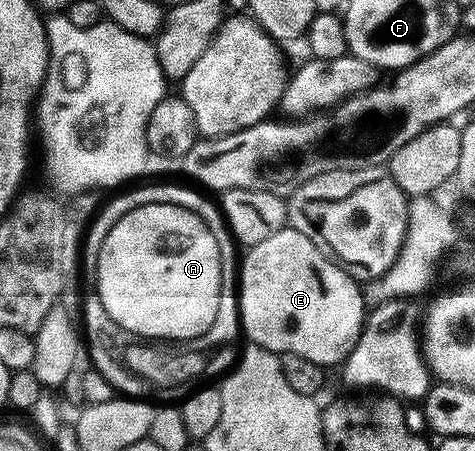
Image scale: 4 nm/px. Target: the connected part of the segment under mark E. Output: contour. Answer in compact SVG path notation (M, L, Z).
M292 227L280 229L275 235L263 239L263 243L252 246L246 253L249 254L246 257L244 254L239 265L239 325L240 328L241 325L245 328L246 335L250 337L248 340L252 344L262 345L263 348L269 349L272 353L278 355L294 353L295 355L303 355L303 359L311 359L311 363L319 363L326 367L340 366L348 357L350 351L356 347L357 340L361 337L361 330L367 320L367 304L362 286L354 278L350 277L344 269L339 268L335 262L322 255L319 247L315 247L315 243L311 243L311 239L307 239L307 235L303 235L298 229Z

